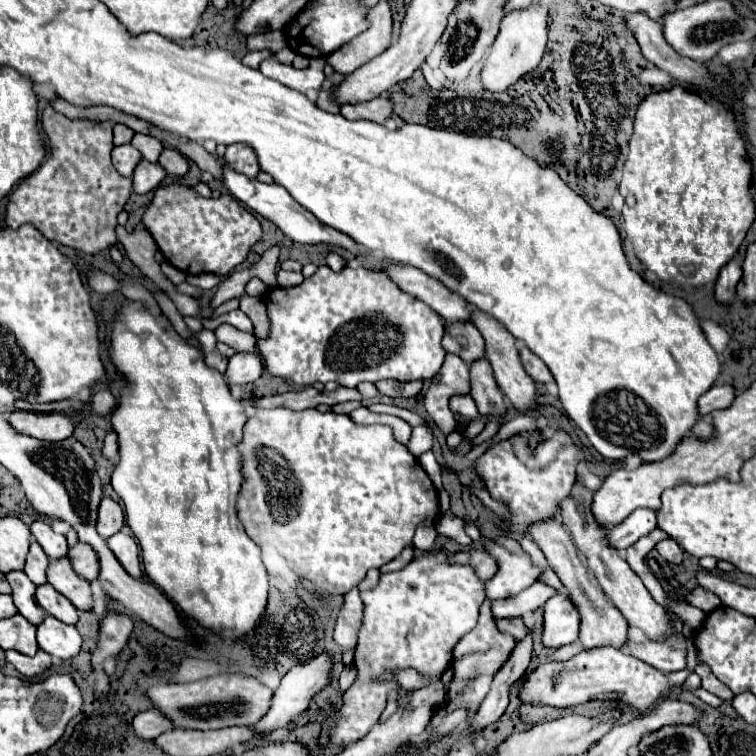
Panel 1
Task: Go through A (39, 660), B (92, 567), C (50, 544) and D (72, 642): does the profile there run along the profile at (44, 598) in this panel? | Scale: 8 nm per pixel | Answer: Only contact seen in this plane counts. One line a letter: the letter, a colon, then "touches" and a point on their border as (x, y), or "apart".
A: apart
B: apart
C: apart
D: touches (60, 620)

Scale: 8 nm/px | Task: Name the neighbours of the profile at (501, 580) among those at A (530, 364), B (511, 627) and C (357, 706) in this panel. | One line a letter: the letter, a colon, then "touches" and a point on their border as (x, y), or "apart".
A: apart
B: apart
C: touches (484, 591)

